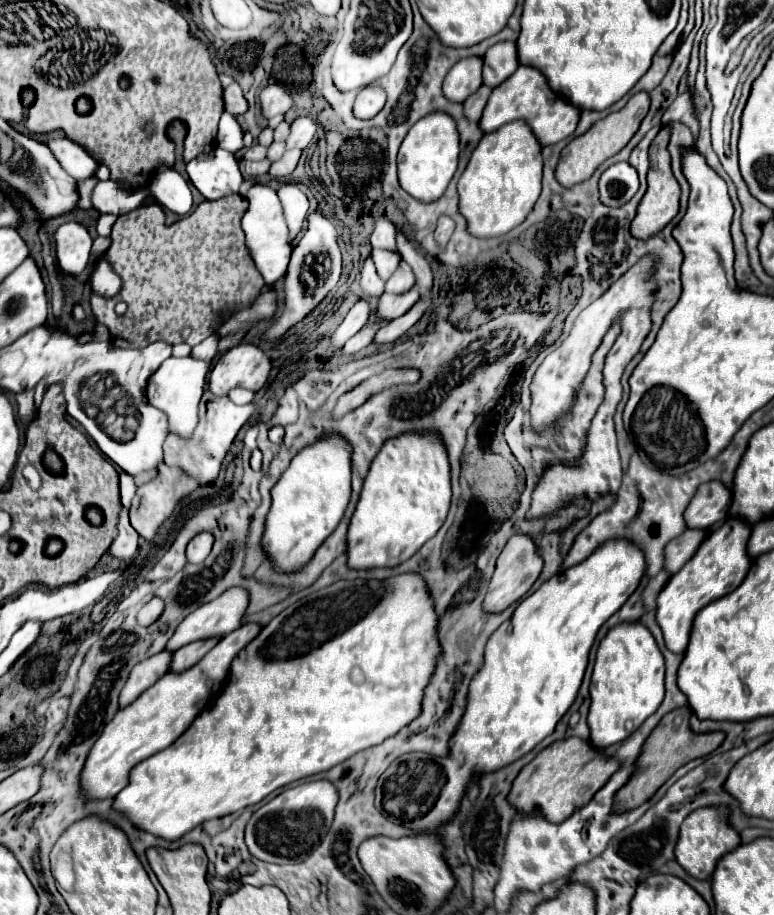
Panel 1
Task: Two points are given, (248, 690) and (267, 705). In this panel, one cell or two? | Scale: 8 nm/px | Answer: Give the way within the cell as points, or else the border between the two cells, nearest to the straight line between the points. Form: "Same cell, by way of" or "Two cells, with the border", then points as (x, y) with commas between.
Same cell, by way of (258, 698)

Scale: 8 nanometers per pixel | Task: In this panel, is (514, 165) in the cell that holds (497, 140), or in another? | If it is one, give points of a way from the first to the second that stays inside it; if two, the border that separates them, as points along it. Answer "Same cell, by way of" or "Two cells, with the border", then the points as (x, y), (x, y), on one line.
Same cell, by way of (512, 165)

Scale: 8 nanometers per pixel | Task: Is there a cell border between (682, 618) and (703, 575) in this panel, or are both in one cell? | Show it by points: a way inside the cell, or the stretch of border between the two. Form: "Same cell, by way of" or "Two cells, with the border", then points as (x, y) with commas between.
Same cell, by way of (684, 617), (680, 606)

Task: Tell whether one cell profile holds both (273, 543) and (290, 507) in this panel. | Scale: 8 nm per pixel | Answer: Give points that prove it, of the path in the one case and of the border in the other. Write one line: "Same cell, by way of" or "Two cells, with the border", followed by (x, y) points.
Same cell, by way of (286, 525)

